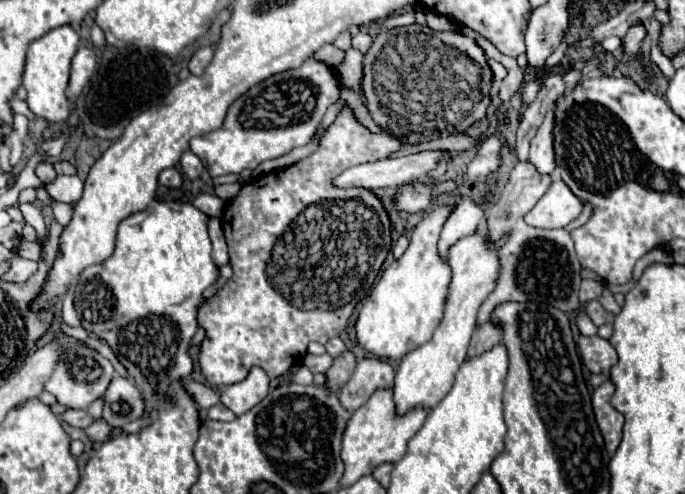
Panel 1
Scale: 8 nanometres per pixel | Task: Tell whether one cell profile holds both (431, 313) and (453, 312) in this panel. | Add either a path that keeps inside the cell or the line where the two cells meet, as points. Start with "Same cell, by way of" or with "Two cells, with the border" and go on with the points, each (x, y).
Two cells, with the border (416, 350), (424, 345), (424, 343), (432, 340), (436, 327), (438, 327), (443, 319), (447, 292), (449, 292), (451, 283), (451, 273)

